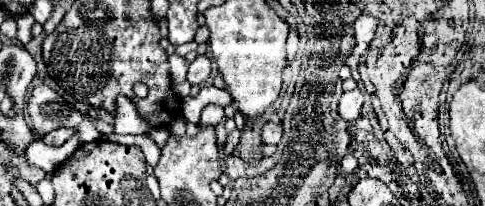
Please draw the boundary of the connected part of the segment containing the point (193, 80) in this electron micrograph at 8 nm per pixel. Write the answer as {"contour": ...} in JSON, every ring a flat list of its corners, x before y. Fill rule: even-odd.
{"contour":[[197,55,197,59,189,65,187,81,191,85,201,85,209,79,209,75,211,75,211,61,205,55]]}

